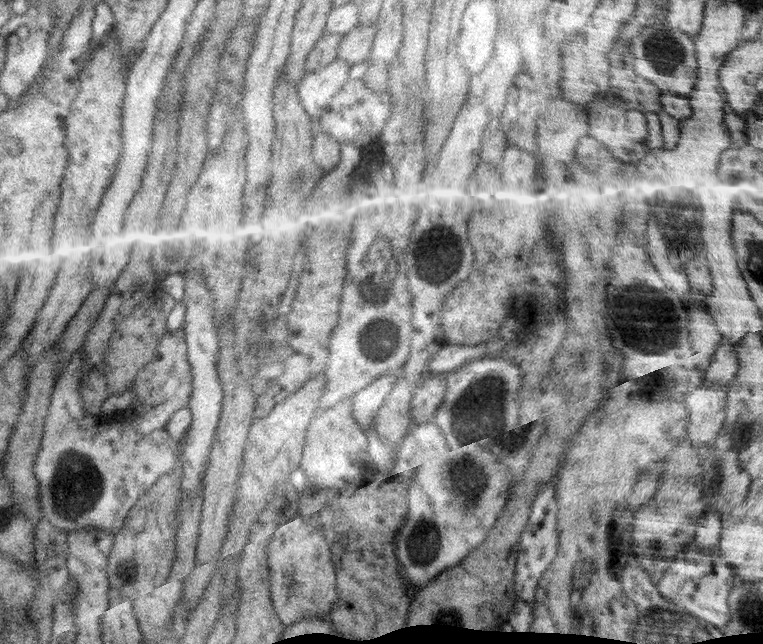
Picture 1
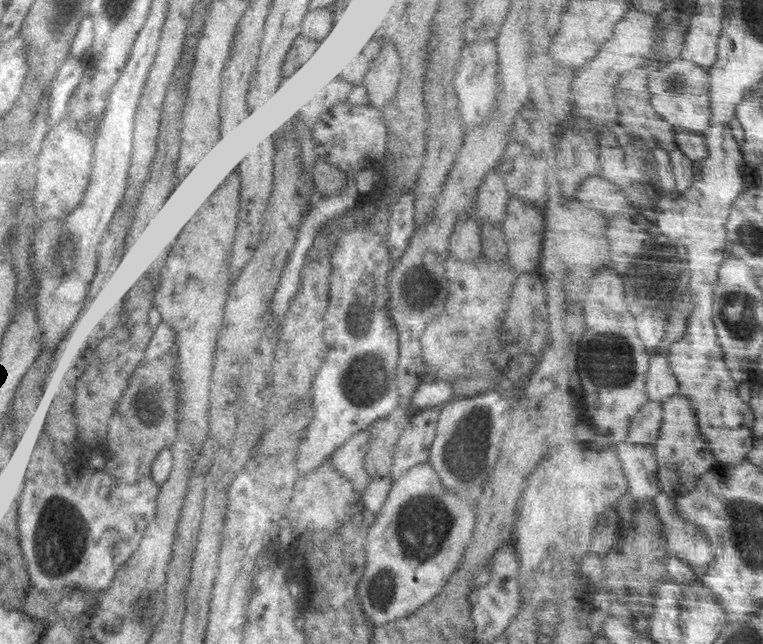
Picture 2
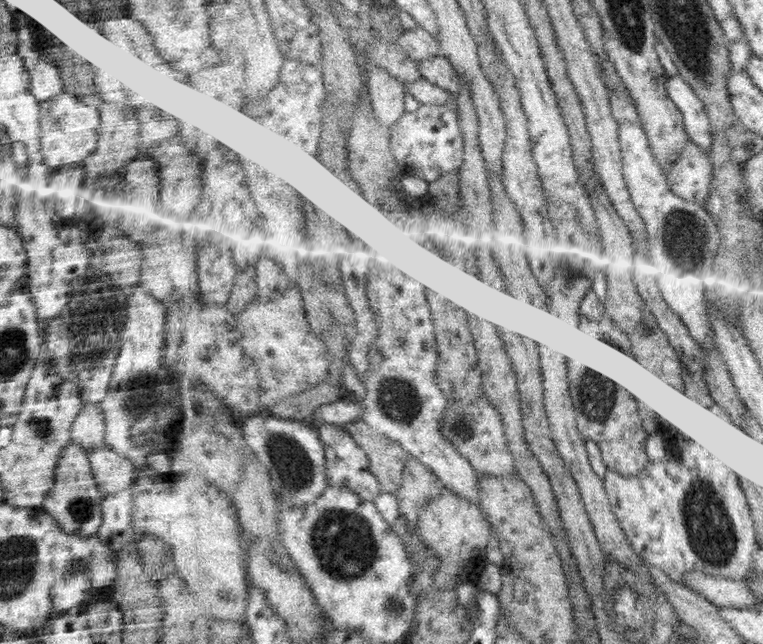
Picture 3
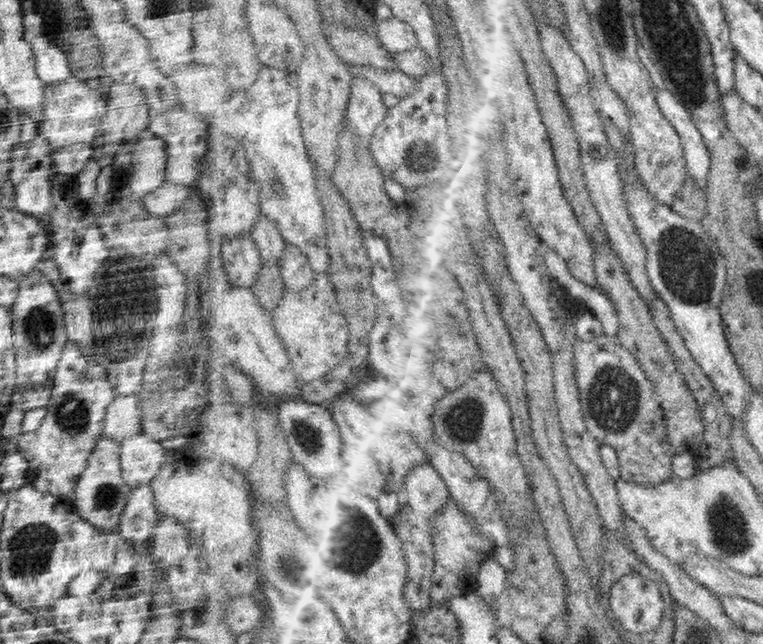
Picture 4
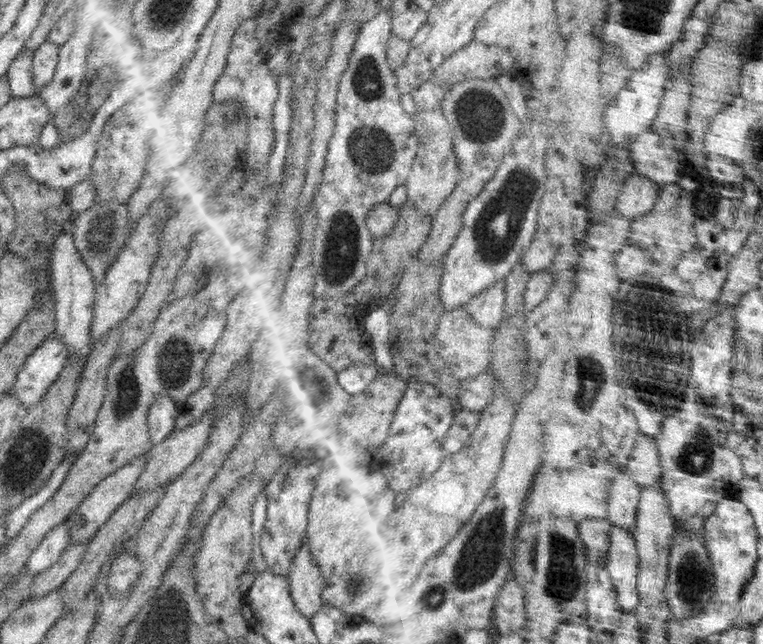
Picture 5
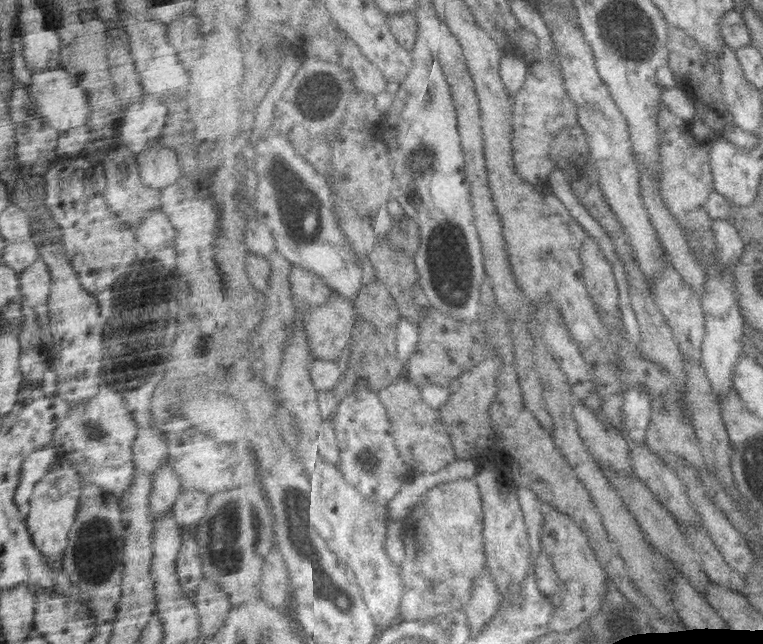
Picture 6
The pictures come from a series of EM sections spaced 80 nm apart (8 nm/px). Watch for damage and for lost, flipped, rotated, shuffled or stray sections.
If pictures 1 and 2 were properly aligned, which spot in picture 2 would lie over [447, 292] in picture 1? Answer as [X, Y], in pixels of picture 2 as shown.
[429, 329]

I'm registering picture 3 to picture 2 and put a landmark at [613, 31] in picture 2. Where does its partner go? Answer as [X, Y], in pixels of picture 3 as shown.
[152, 43]

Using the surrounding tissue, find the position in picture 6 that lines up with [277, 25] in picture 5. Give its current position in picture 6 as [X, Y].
[519, 38]

